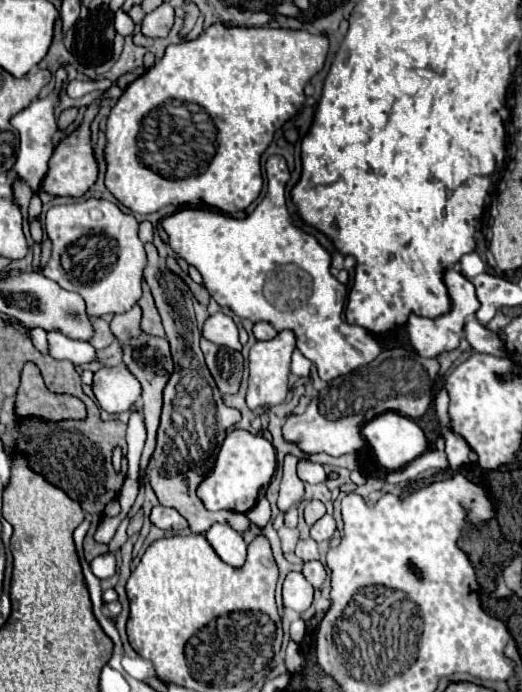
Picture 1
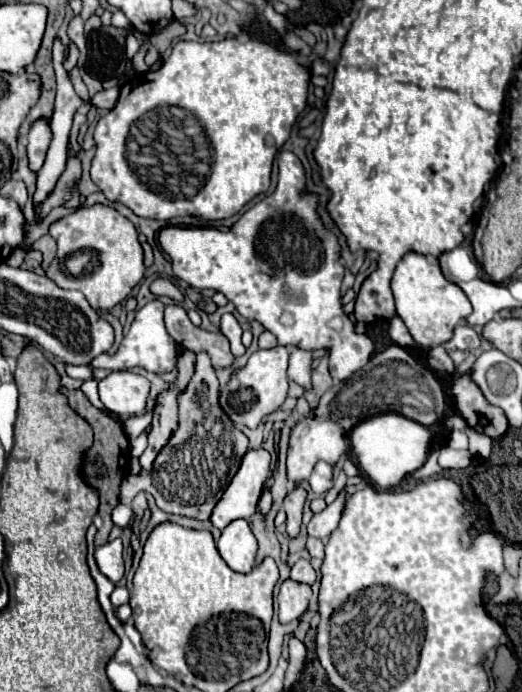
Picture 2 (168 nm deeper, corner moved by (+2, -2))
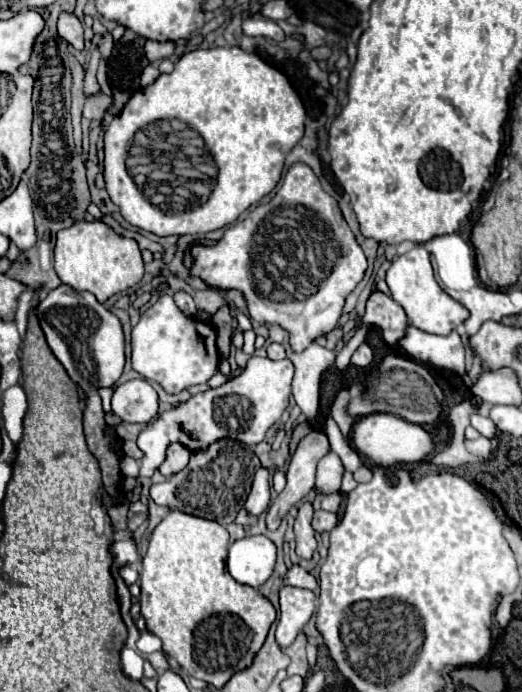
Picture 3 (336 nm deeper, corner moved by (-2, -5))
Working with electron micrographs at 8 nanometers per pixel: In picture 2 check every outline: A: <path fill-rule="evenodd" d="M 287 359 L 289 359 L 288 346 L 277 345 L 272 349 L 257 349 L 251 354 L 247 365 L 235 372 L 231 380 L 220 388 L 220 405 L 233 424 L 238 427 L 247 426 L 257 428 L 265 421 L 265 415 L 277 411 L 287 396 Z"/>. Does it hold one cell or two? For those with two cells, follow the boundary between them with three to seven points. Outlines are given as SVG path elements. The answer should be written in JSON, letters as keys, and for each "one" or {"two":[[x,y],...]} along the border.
{"A":"one"}

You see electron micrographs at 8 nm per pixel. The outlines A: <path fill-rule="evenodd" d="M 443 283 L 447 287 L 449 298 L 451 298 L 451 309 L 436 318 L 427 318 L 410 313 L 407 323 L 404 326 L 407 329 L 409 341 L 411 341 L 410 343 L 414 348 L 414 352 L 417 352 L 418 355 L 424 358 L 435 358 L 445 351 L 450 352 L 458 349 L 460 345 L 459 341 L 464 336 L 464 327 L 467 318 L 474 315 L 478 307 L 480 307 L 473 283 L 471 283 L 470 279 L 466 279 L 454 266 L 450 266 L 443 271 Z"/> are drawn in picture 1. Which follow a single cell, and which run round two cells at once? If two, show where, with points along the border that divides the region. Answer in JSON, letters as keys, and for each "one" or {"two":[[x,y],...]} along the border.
{"A":"one"}

